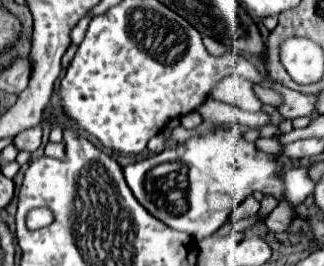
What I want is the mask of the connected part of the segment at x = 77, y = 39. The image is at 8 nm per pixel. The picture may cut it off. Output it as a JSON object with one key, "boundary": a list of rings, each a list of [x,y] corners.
{"boundary":[[[85,16],[85,18],[79,20],[79,24],[73,28],[73,32],[71,32],[71,40],[73,40],[73,44],[81,44],[83,36],[85,36],[85,32],[87,32],[89,22],[91,22],[91,16]]]}

